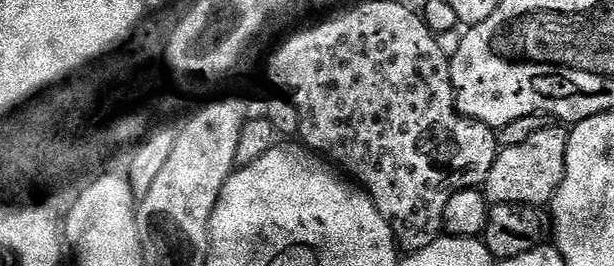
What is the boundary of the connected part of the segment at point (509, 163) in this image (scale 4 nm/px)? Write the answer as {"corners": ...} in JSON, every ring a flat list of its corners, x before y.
{"corners":[[550,124,543,132,535,132,523,144,506,146,500,151,487,176,483,193,490,203,519,204,545,208,552,203,557,189,565,183,565,161,569,130,561,124]]}

